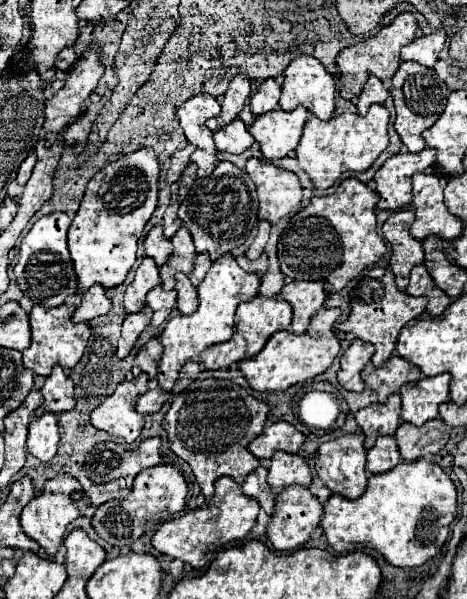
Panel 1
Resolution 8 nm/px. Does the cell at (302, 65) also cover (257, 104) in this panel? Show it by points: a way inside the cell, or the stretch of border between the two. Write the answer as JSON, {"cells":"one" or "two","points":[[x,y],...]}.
{"cells":"two","points":[[279,109],[278,102],[282,91],[281,86]]}

